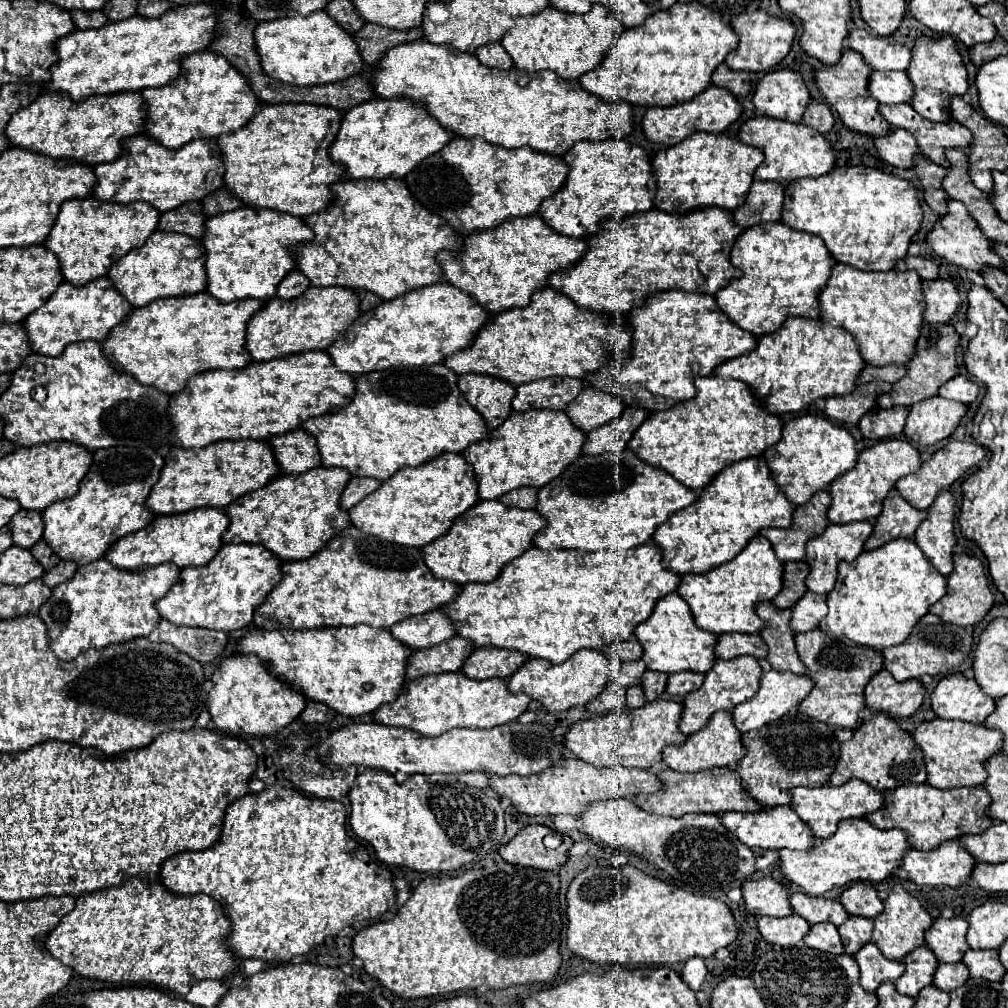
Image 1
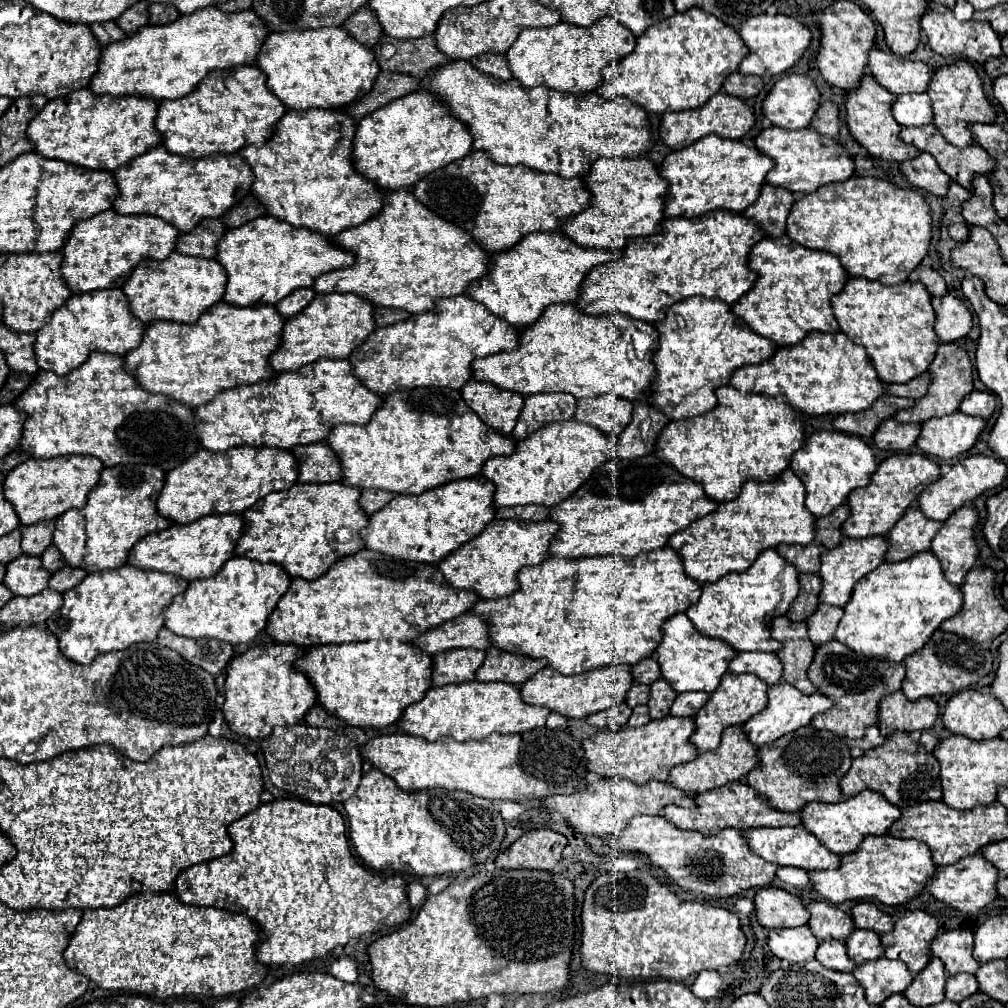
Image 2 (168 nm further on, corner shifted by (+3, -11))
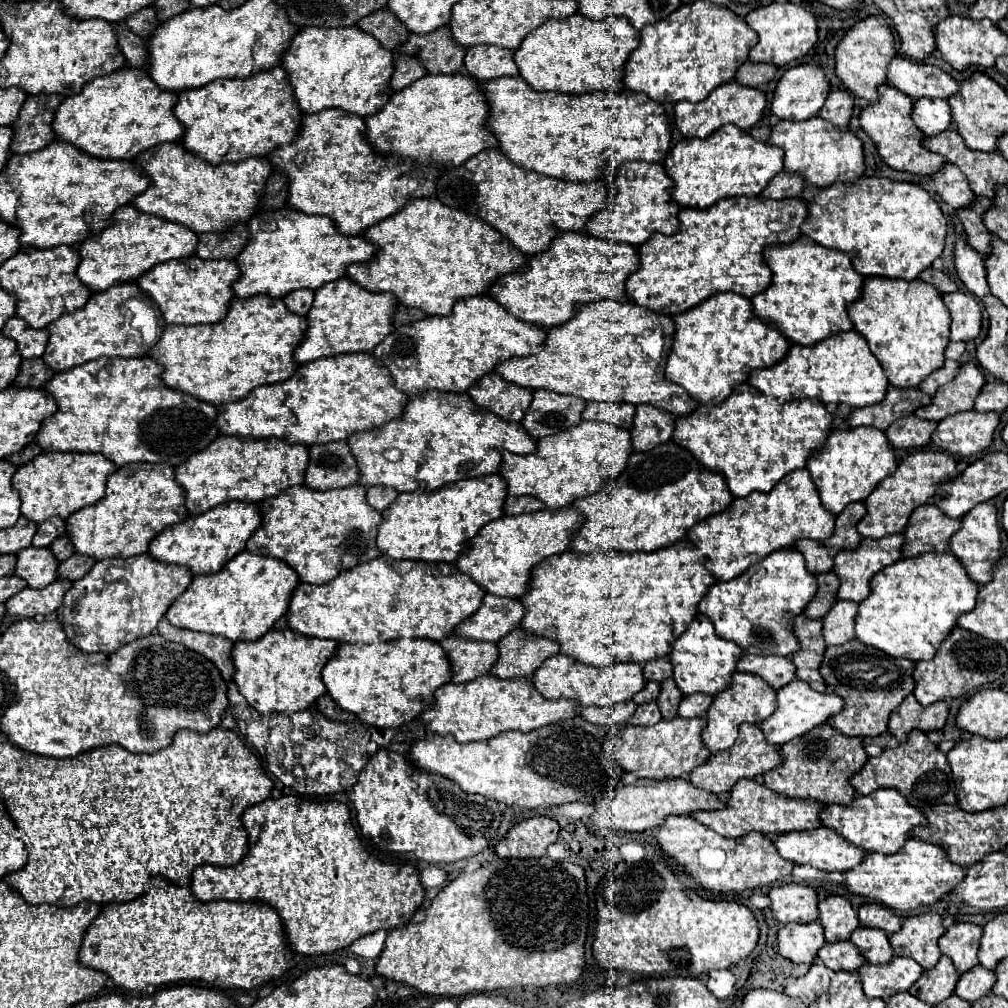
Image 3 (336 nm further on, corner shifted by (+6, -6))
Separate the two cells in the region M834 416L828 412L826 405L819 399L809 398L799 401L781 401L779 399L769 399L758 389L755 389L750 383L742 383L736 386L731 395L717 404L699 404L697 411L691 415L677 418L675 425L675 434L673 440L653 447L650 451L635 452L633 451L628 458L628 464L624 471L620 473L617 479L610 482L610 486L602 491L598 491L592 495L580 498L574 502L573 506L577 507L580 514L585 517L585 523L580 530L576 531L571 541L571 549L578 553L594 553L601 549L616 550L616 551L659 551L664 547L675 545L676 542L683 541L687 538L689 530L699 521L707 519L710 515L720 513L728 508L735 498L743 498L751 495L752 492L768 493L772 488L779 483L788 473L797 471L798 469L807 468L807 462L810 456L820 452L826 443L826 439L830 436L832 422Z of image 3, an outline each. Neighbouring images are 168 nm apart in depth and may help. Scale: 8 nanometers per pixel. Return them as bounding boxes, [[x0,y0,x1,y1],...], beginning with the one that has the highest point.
[[673,383,834,498],[571,441,734,553]]

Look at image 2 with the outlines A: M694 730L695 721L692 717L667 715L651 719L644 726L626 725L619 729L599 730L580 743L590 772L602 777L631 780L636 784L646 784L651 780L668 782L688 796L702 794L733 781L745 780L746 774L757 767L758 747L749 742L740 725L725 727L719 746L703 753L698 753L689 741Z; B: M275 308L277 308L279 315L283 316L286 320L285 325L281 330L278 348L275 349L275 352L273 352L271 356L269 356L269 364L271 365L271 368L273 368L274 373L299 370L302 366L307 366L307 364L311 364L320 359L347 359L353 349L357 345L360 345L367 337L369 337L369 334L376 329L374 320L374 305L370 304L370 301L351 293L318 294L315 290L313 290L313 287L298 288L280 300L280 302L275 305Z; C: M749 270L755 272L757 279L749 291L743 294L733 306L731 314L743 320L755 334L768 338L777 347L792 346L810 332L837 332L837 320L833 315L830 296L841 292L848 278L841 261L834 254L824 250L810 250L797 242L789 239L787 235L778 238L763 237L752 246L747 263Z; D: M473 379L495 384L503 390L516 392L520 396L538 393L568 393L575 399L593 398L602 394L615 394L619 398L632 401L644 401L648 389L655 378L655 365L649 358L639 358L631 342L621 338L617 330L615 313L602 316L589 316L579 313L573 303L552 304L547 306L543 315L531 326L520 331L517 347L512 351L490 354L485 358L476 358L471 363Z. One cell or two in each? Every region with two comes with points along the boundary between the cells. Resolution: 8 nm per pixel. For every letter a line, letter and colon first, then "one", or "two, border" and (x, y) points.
A: two, border (698, 753), (689, 761), (675, 765), (669, 771), (667, 781)
B: two, border (316, 293), (301, 311), (285, 318)
C: one
D: one

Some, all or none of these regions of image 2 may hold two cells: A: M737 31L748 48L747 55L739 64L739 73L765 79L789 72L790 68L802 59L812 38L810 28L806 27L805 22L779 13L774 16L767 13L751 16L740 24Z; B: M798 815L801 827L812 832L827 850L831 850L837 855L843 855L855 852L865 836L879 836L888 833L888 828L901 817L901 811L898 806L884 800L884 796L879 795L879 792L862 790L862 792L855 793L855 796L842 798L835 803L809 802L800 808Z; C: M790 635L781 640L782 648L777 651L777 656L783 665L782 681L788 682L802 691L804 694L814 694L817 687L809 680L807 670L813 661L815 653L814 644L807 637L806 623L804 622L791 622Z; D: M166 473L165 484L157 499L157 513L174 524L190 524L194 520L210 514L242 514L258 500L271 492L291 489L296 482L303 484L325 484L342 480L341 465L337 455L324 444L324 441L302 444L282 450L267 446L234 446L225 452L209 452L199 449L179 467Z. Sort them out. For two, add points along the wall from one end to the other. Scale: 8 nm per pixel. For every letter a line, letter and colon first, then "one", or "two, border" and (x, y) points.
A: one
B: one
C: one
D: two, border (290, 450), (297, 467), (296, 481)

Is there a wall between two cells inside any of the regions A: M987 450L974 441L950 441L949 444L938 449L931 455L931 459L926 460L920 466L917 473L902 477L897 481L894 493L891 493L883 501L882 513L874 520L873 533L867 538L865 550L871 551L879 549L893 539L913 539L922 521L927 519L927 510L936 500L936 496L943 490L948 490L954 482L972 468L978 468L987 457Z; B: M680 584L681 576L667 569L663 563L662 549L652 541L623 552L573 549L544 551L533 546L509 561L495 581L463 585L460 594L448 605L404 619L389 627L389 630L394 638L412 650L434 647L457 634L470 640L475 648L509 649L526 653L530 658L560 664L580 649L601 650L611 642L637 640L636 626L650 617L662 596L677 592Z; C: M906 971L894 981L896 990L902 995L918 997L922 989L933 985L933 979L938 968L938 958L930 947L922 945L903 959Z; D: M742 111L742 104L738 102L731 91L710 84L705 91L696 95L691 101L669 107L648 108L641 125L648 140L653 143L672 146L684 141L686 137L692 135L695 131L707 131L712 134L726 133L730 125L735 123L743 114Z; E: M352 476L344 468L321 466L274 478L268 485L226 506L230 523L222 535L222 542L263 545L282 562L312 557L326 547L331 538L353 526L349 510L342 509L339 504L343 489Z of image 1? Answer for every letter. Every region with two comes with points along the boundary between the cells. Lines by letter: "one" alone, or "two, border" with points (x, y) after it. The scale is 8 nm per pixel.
A: two, border (894, 493), (896, 492), (903, 496), (915, 508), (926, 510)
B: two, border (441, 607), (453, 623), (454, 630), (457, 633)
C: one
D: one
E: one

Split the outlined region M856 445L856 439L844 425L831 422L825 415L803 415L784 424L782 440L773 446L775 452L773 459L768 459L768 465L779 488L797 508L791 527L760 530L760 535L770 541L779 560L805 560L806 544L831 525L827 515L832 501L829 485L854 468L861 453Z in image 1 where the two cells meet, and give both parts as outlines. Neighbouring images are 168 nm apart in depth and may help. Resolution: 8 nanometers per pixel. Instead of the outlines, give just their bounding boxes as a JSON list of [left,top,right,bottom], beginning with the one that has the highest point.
[[768,414,861,506],[760,490,831,560]]

